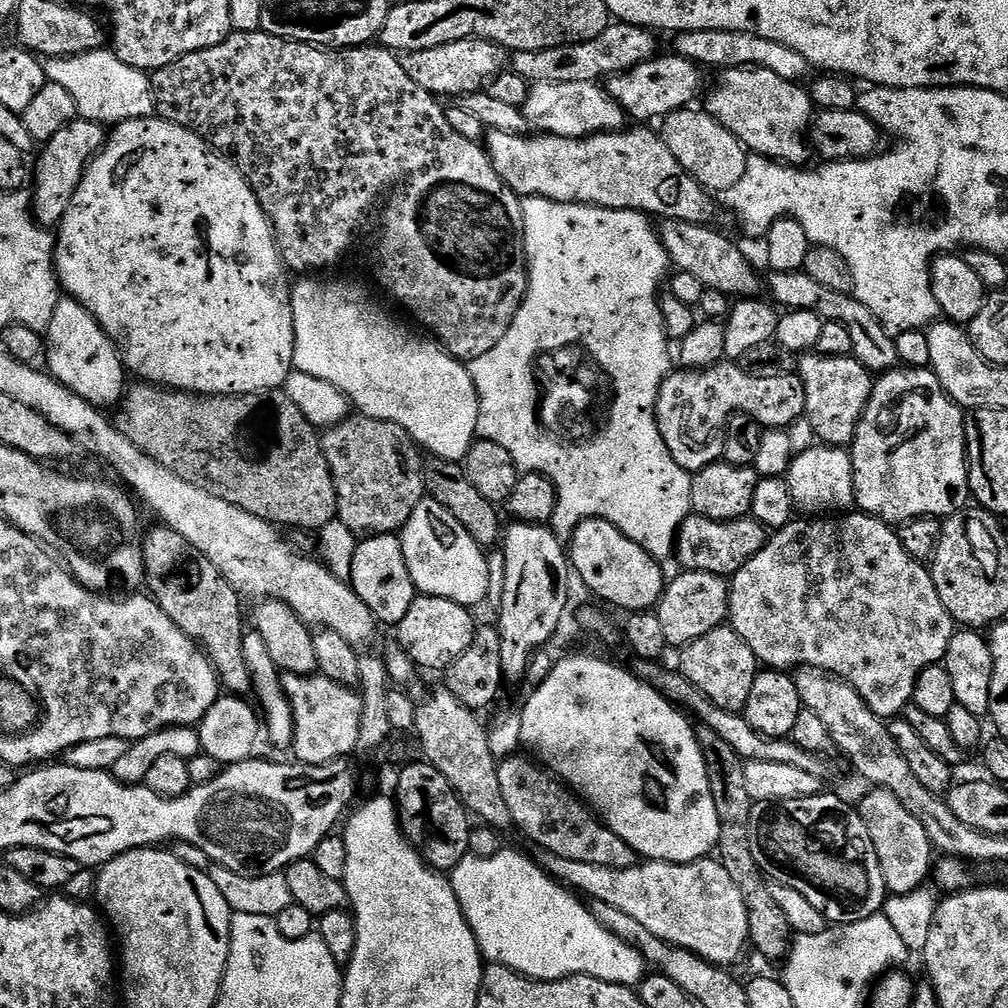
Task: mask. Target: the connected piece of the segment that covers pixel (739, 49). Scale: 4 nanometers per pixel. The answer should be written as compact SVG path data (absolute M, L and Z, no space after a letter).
M690 30L679 33L675 40L675 55L699 64L705 69L723 70L738 66L758 66L774 70L778 78L797 82L803 81L803 76L810 71L808 60L802 58L798 50L790 50L790 46L782 46L782 42L774 42L770 38L758 38L758 34L746 34L738 30Z

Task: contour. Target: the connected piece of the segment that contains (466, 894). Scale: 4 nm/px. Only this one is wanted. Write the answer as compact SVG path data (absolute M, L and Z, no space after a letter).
M501 850L494 854L493 857L476 857L470 854L466 858L462 858L462 862L458 862L458 866L452 869L450 879L454 894L462 906L462 914L466 918L470 930L476 936L476 941L485 961L512 968L515 972L520 972L523 976L529 976L532 980L565 980L568 976L593 976L611 984L636 986L644 979L646 975L646 961L641 956L640 951L636 949L636 945L627 944L622 938L618 938L610 930L603 928L596 920L591 907L587 903L580 904L581 897L573 894L565 885L553 880L544 869L537 866L531 855L524 853L523 856L520 852L508 852L508 850Z

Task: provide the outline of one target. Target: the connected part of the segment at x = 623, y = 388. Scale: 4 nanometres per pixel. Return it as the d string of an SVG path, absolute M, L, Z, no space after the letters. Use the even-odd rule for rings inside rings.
M541 196L527 197L523 201L523 206L524 254L528 262L528 294L524 297L518 314L514 314L514 322L510 322L510 330L506 330L502 342L498 342L498 346L494 346L494 350L482 354L482 358L471 361L467 365L467 370L472 376L476 393L480 399L480 417L478 418L476 435L479 439L498 442L498 446L503 446L510 453L510 458L514 458L516 468L522 474L537 472L543 476L550 476L557 486L564 486L567 480L584 480L580 484L580 509L572 516L571 523L573 525L581 524L584 520L608 519L614 526L618 526L618 530L622 530L624 536L638 542L638 546L642 546L642 550L646 550L646 554L650 554L655 560L661 562L671 561L674 556L676 532L682 526L686 517L693 515L694 512L694 476L693 473L688 472L682 466L678 466L678 462L674 462L670 450L666 450L666 442L662 442L662 434L658 430L658 422L656 421L658 390L674 368L674 356L673 353L672 356L668 353L670 341L667 332L664 331L664 319L658 299L662 291L660 283L664 279L665 283L670 276L670 261L666 254L666 246L662 246L657 225L643 212L631 212L630 210L618 210L617 208L596 208L593 204L559 204ZM569 341L581 341L583 345L599 351L601 363L605 363L604 368L614 382L614 389L612 390L614 400L610 402L610 406L606 406L608 404L606 400L604 402L596 400L596 408L592 412L592 424L588 424L588 428L584 428L584 430L578 430L578 436L568 440L568 444L576 444L576 446L566 446L563 449L559 442L554 442L553 439L549 439L548 436L543 435L537 429L542 407L542 402L538 398L538 390L541 385L535 384L532 380L532 356L536 356L536 352L540 352L540 348L552 346L554 342L569 343ZM604 484L608 484L614 499L625 500L632 509L612 508L607 512L606 509L600 508L599 500L604 496Z

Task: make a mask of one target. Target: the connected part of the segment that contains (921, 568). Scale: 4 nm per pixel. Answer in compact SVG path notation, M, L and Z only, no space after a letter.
M855 514L845 515L845 520L838 518L796 518L785 528L773 531L769 535L766 546L742 566L736 575L731 577L730 591L728 594L728 615L730 626L754 650L757 661L768 670L799 670L802 668L814 668L818 672L827 672L829 676L836 676L844 680L870 706L875 716L881 718L896 718L904 711L907 704L912 703L914 686L918 682L918 674L926 670L931 664L939 664L944 659L946 650L952 641L954 621L952 615L942 606L942 598L938 598L938 590L932 581L931 571L921 561L910 558L902 546L899 535L894 531L893 525L886 524L882 520L876 520L873 516Z

